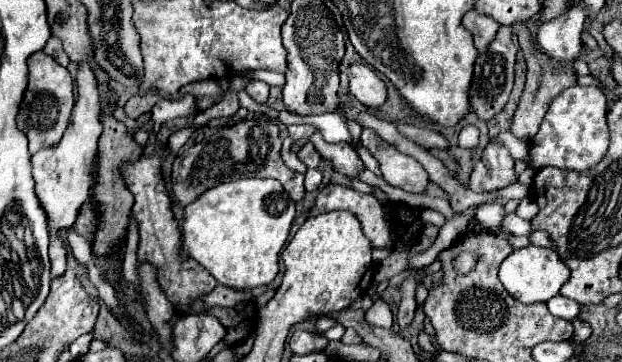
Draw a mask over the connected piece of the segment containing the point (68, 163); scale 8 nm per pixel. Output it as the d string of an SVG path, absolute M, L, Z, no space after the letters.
M79 62L75 82L77 82L77 96L79 98L73 106L73 114L71 114L69 126L67 126L61 142L55 148L47 148L43 152L37 152L31 158L35 192L37 192L39 200L45 204L45 210L49 212L49 218L51 218L51 222L49 222L49 232L51 232L49 258L51 258L51 274L53 276L61 276L65 272L65 250L63 250L63 238L59 236L59 232L67 226L73 226L81 204L85 200L89 200L89 190L93 186L91 164L97 154L97 140L103 132L99 82L87 62Z

